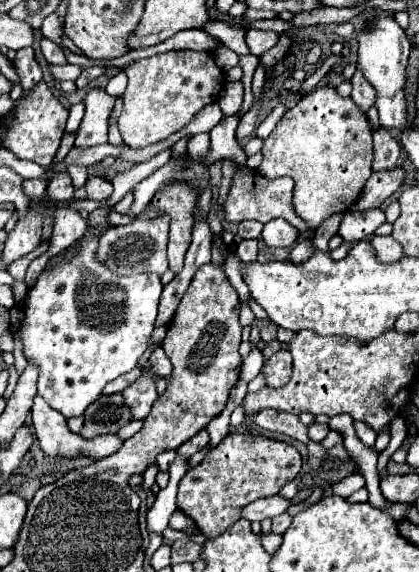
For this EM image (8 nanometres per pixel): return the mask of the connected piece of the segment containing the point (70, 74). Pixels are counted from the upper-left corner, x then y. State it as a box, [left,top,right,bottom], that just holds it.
[51,64,81,82]

